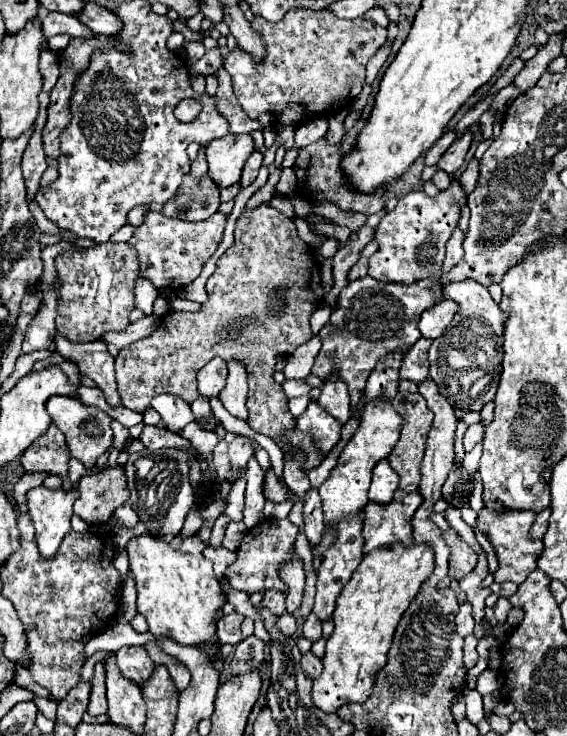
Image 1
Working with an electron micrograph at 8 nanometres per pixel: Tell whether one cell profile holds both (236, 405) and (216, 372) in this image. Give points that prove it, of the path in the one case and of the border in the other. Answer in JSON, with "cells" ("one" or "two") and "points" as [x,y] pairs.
{"cells":"two","points":[[219,396],[220,392],[224,389],[224,386],[226,385],[227,361]]}

